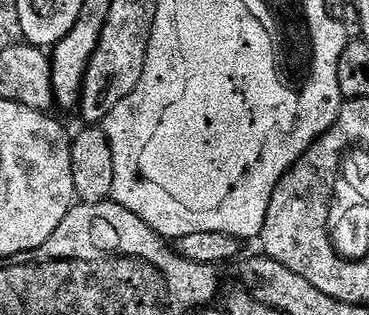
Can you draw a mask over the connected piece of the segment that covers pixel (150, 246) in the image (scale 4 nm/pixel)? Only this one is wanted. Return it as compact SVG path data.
M113 199L98 203L77 202L69 206L64 219L42 245L28 251L26 259L44 257L96 257L100 251L138 253L148 255L148 261L166 261L166 239L150 228L140 217Z

